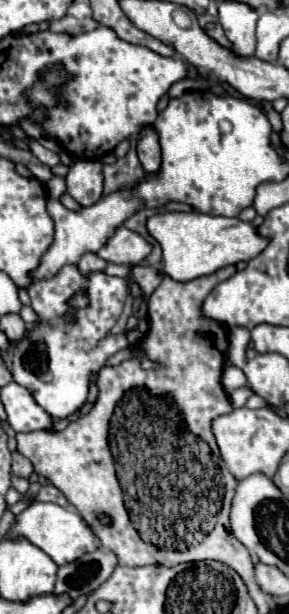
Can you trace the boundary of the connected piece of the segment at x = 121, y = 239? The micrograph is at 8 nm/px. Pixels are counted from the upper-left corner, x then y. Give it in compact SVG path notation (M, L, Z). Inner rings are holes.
M119 227L115 233L109 237L107 245L99 249L99 257L105 259L107 263L117 263L117 265L139 265L147 255L151 253L151 245L137 233Z

